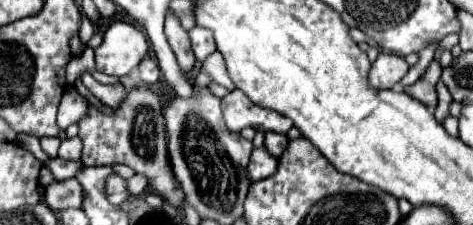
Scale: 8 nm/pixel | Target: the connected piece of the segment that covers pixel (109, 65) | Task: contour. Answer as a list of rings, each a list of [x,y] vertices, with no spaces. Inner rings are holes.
[[[112,22],[104,34],[104,42],[94,50],[96,68],[110,76],[128,76],[150,54],[146,34],[128,22]]]

